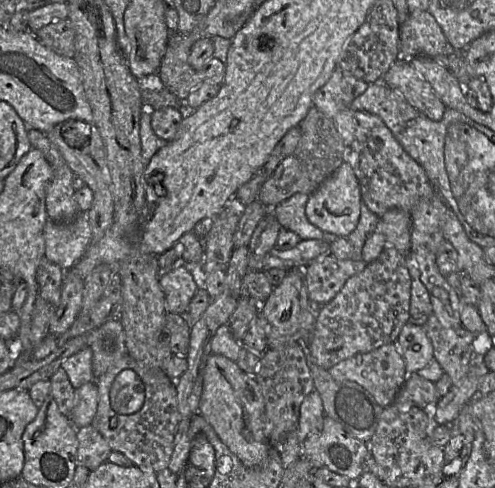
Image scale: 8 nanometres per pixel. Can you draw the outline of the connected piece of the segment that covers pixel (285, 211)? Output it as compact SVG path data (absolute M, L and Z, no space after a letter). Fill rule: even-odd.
M295 193L269 211L274 214L282 228L294 232L301 240L322 240L326 232L311 224L306 216L308 199L308 194Z

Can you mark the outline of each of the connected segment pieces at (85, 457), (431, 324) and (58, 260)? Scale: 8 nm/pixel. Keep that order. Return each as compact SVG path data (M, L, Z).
M91 424L77 428L78 464L83 464L90 471L108 461L111 447L103 435Z
M432 313L424 325L433 345L434 359L452 383L460 381L474 360L475 335L464 326L445 327Z
M81 212L74 220L67 223L56 223L48 218L43 228L43 236L45 240L44 256L64 271L71 269L92 244L92 229L85 212Z

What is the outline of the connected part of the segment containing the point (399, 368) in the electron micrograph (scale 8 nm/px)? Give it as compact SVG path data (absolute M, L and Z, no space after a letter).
M385 344L368 353L361 353L340 361L330 369L329 374L336 381L352 381L363 387L383 408L391 405L403 386L407 372L403 357L395 344Z

